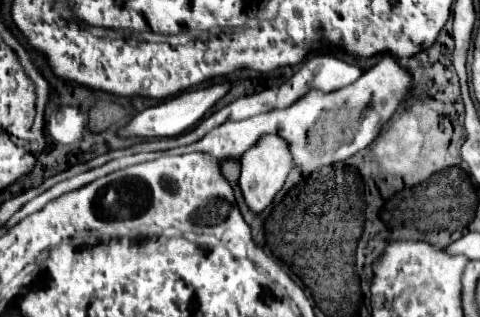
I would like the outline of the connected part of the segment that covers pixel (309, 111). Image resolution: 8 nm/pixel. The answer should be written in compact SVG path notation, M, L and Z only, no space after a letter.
M392 64L390 70L374 66L370 72L366 72L354 84L350 84L342 90L336 90L336 92L330 92L330 94L310 90L304 98L300 98L300 102L296 102L294 106L290 106L286 110L274 110L274 112L258 114L258 116L252 116L252 118L246 118L246 120L240 120L240 122L224 122L222 126L210 130L202 140L198 140L194 144L172 148L172 150L166 150L166 152L134 154L134 156L112 160L112 162L108 162L100 168L94 168L94 170L88 170L80 176L70 178L70 192L94 182L96 178L102 178L106 174L112 174L112 172L122 170L122 168L132 166L132 164L140 164L140 162L160 158L162 154L202 152L202 154L210 154L218 162L222 162L226 158L240 160L242 154L248 148L252 148L264 134L280 136L288 144L294 168L300 168L302 174L310 174L310 172L316 172L322 166L348 160L350 156L354 156L356 152L360 152L368 144L372 144L374 138L378 136L382 124L388 122L390 116L394 114L394 110L400 106L402 96L410 88L410 82L412 82L412 78L398 64Z

